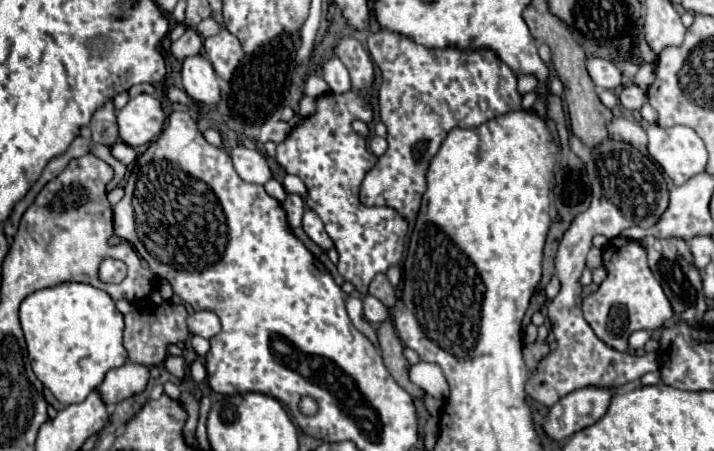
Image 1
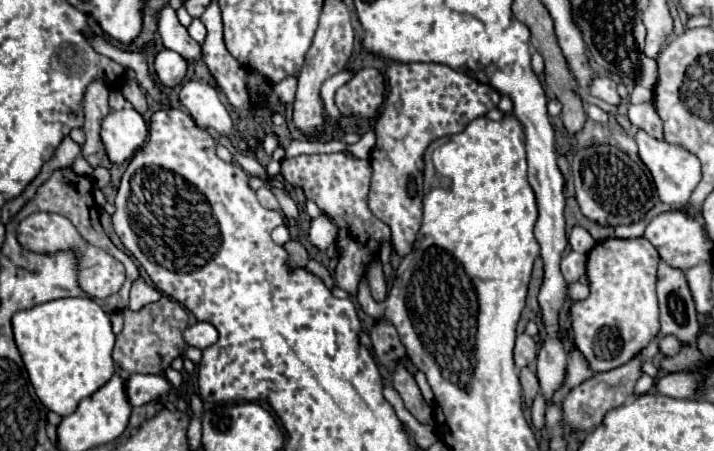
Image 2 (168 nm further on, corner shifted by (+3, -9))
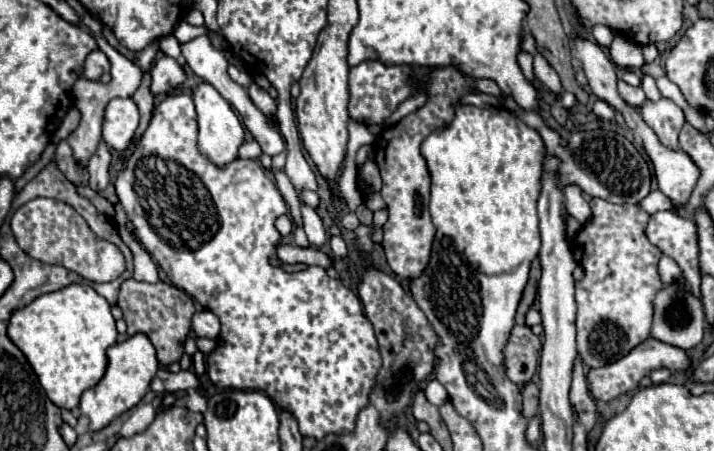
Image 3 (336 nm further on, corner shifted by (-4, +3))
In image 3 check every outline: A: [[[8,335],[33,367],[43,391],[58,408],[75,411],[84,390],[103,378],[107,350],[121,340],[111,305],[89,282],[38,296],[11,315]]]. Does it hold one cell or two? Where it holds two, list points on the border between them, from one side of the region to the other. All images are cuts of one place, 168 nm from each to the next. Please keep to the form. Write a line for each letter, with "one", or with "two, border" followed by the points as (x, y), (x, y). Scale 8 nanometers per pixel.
A: one

